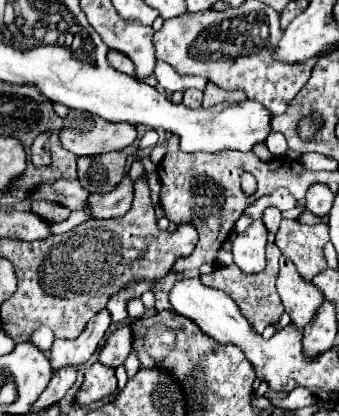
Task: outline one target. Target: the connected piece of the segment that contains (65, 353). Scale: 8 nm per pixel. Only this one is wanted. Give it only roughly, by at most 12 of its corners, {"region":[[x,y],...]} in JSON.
{"region":[[102,310],[76,340],[54,340],[52,370],[84,364],[96,352],[110,314]]}

